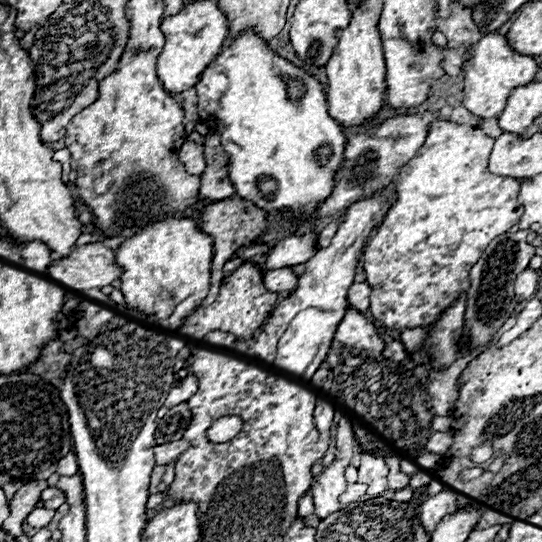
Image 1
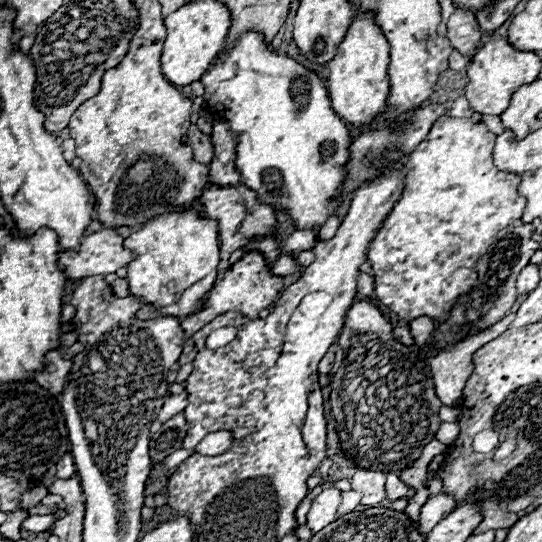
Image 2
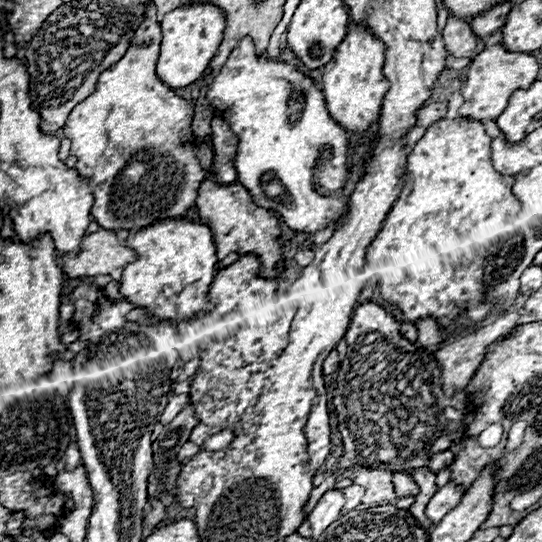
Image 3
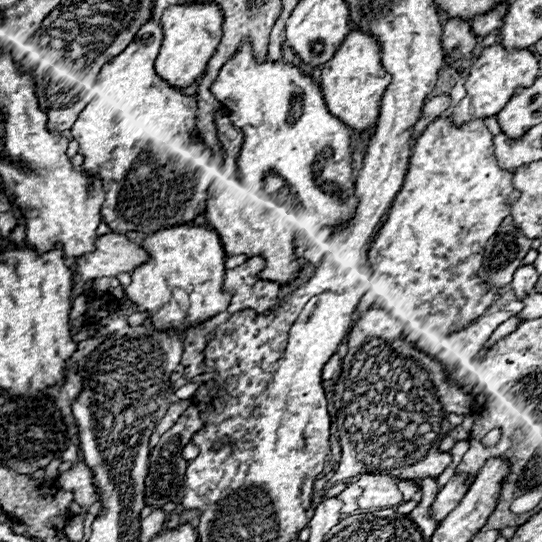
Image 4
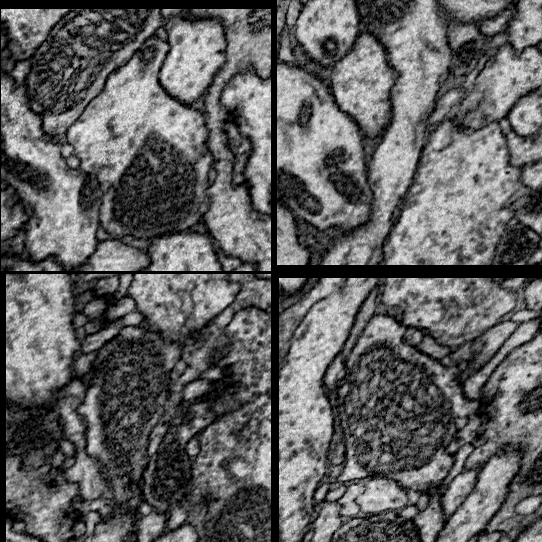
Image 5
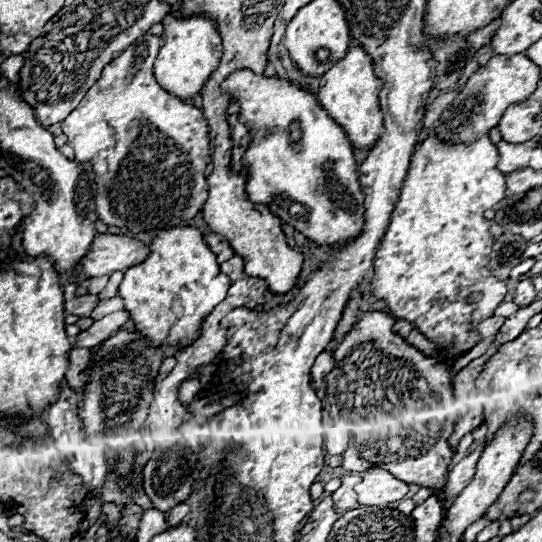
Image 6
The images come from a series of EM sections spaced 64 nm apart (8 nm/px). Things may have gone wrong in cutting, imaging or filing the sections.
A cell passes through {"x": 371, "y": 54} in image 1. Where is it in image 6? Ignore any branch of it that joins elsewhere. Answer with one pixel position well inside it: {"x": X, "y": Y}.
{"x": 350, "y": 92}

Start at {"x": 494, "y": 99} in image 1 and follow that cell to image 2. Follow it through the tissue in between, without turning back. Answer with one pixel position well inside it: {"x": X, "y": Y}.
{"x": 497, "y": 70}

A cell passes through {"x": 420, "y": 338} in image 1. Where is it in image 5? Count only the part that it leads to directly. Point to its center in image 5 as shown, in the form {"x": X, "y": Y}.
{"x": 430, "y": 347}

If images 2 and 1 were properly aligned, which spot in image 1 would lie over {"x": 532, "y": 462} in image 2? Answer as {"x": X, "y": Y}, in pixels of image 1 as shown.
{"x": 529, "y": 469}

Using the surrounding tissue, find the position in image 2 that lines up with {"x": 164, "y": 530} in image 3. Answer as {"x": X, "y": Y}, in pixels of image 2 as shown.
{"x": 160, "y": 531}

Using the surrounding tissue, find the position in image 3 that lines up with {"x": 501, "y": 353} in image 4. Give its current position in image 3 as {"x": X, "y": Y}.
{"x": 509, "y": 355}

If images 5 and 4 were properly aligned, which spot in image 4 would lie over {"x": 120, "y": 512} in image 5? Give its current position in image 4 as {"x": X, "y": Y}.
{"x": 119, "y": 513}

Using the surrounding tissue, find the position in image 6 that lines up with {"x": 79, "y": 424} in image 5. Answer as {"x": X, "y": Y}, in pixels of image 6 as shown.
{"x": 69, "y": 424}

